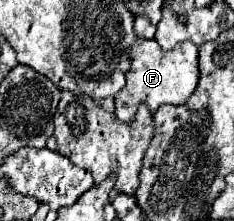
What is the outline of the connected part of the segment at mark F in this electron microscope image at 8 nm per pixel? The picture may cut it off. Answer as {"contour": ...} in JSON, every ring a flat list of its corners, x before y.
{"contour":[[136,39,130,51,132,69,126,73,126,85,120,91,116,101,116,117,122,123,132,123,138,107,146,103,150,113,154,113,160,105,182,105,194,93,198,85,198,47,190,41,180,43,172,51,162,51,154,39]]}

